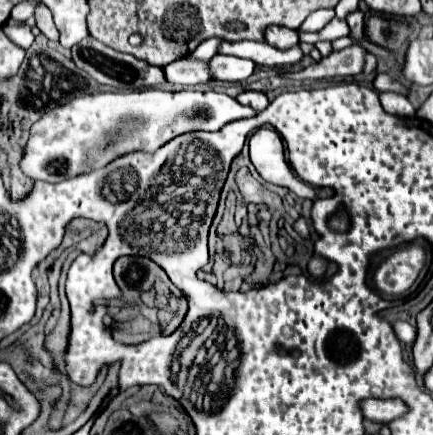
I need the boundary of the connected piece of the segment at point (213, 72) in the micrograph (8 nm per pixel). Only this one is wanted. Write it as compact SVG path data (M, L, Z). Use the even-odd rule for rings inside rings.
M213 55L209 61L209 75L213 81L227 81L227 83L243 83L253 73L255 63L249 59L227 57L227 55Z

